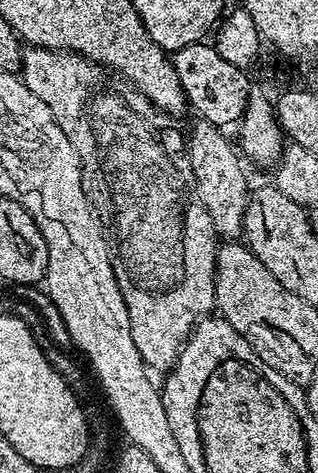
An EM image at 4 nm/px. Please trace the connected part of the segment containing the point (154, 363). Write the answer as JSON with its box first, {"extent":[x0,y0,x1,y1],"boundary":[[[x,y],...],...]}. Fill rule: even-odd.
{"extent":[22,48,218,375],"boundary":[[[25,48],[22,53],[22,80],[26,87],[30,87],[30,91],[34,91],[34,95],[38,95],[38,99],[42,99],[42,103],[46,103],[46,107],[50,107],[58,127],[62,127],[66,139],[70,139],[70,143],[78,155],[82,171],[82,187],[88,195],[88,200],[92,203],[97,218],[106,226],[106,233],[110,238],[112,266],[116,282],[122,291],[122,299],[126,303],[126,311],[130,319],[130,335],[134,339],[134,347],[138,347],[138,355],[142,355],[144,364],[148,366],[149,370],[156,372],[157,369],[160,375],[167,374],[168,370],[176,364],[178,355],[183,351],[192,330],[217,308],[215,275],[218,236],[214,223],[211,222],[210,214],[196,189],[189,150],[186,148],[186,133],[185,131],[183,133],[178,126],[172,125],[173,118],[157,109],[152,104],[152,100],[146,95],[142,95],[142,91],[134,88],[129,81],[82,55],[67,53],[65,49]]]}

